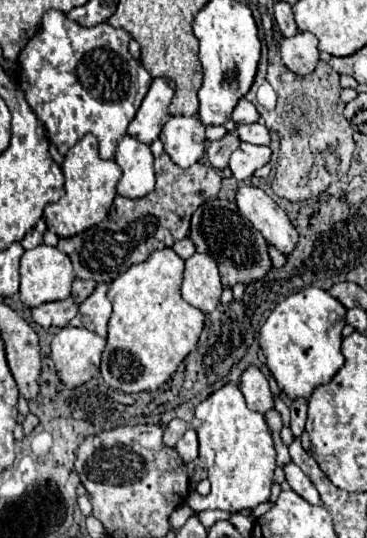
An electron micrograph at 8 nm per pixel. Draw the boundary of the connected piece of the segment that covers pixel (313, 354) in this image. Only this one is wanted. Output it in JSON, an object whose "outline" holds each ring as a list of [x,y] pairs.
{"outline":[[[307,287],[283,299],[267,317],[259,333],[259,345],[267,357],[267,367],[279,387],[291,397],[309,397],[317,385],[327,383],[345,363],[341,353],[341,331],[347,309],[329,291]]]}

